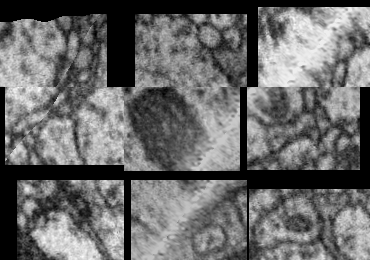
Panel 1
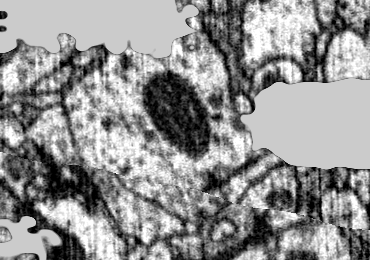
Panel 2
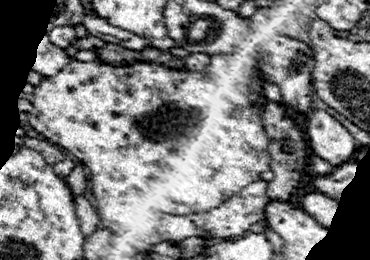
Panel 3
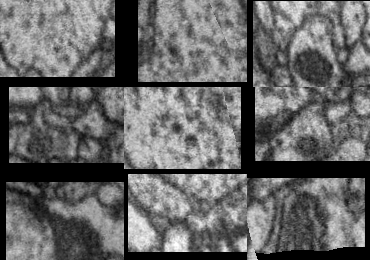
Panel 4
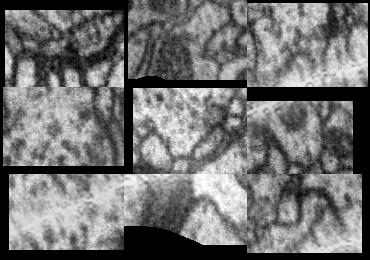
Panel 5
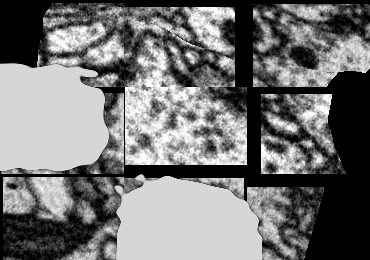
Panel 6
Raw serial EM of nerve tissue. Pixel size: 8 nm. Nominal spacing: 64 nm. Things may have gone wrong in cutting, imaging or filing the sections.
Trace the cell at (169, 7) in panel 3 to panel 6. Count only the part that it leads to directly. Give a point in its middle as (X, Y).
(219, 27)

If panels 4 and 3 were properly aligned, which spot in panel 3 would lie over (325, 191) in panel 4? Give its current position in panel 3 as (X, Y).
(333, 56)

